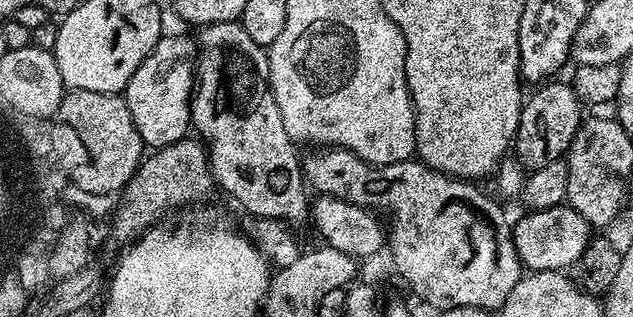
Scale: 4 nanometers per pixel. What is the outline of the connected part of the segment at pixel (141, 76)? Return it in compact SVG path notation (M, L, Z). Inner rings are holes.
M163 35L148 54L148 58L144 58L144 62L140 62L136 74L132 74L132 78L128 82L124 99L132 114L132 122L136 122L136 130L140 130L140 138L147 149L163 148L177 140L187 139L188 133L191 131L190 101L192 89L196 83L196 48L192 40L191 44L186 36Z

